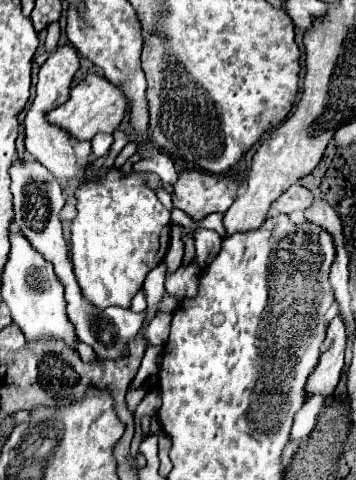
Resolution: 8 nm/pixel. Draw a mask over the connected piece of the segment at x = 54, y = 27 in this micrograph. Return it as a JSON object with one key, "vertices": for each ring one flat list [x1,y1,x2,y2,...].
{"vertices":[[52,23,46,31,48,31,48,37,46,37,46,51,48,51,48,53,54,53,56,47,58,47,58,39,60,39,60,25,58,25,58,23]]}

